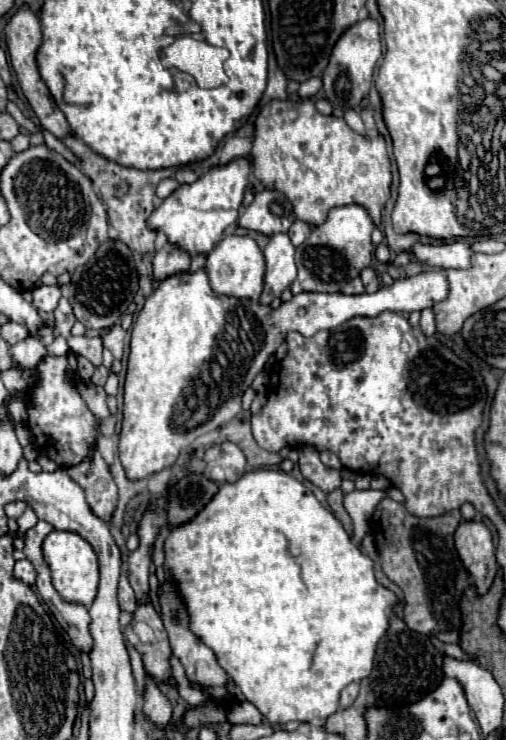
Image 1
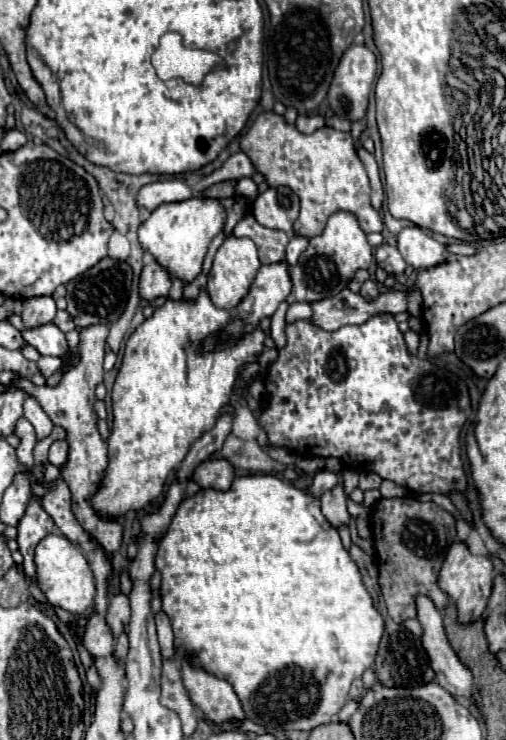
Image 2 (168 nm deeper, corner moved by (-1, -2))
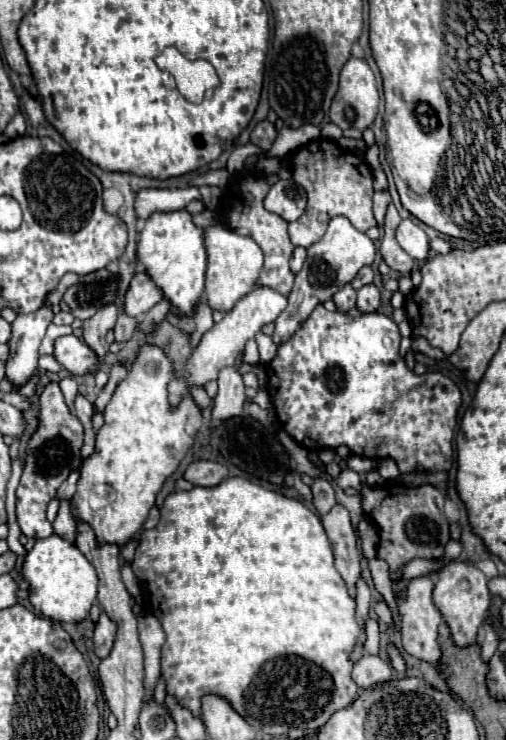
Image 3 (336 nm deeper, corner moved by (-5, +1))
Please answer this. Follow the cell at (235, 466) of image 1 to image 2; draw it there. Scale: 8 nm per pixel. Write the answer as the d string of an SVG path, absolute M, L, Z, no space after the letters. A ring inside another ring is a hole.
M207 459L193 473L193 481L197 481L203 489L213 487L219 491L227 491L233 479L235 471L227 459Z

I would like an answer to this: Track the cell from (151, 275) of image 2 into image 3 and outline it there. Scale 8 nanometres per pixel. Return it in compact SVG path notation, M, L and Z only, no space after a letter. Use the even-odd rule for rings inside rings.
M139 272L133 276L129 290L125 292L123 310L125 310L125 314L139 318L139 314L145 314L147 310L151 310L157 302L161 302L161 298L163 298L163 294L151 282L151 278L145 272Z

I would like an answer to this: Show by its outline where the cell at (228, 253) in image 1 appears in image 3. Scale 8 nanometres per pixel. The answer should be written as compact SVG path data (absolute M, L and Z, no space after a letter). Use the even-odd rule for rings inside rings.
M225 226L205 228L205 248L207 248L207 270L205 270L205 298L213 310L229 312L243 296L247 296L259 278L263 268L261 248L247 236L239 236Z

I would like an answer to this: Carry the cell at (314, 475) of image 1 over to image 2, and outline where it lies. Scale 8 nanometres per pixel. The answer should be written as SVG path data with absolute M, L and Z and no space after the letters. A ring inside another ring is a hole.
M337 483L333 489L329 489L329 491L325 491L321 495L321 511L335 527L349 523L349 513L347 513L347 507L345 507L343 483Z

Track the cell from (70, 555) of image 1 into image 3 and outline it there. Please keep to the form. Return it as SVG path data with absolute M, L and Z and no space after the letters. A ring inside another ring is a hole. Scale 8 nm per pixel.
M53 534L49 538L41 538L27 552L21 564L21 576L27 580L29 602L35 610L39 610L45 618L57 622L81 622L89 616L91 604L97 600L97 574L91 562L79 552L77 546L65 542L61 536Z

